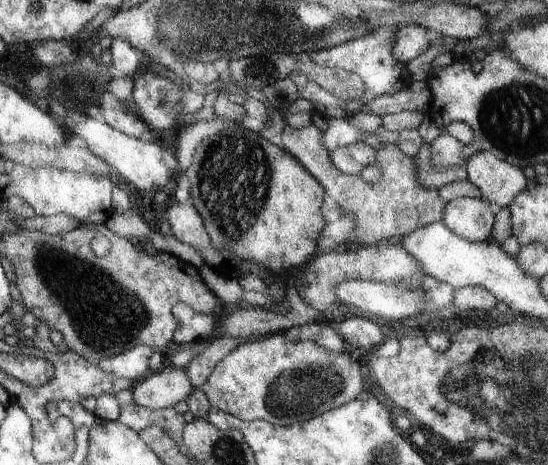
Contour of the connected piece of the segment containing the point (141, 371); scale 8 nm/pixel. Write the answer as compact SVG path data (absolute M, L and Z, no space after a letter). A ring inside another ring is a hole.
M139 345L133 347L121 355L109 357L109 359L101 359L99 363L95 363L101 371L115 375L115 377L123 377L123 379L133 379L133 381L141 381L145 379L151 369L149 369L149 357L151 357L153 349L149 345Z

